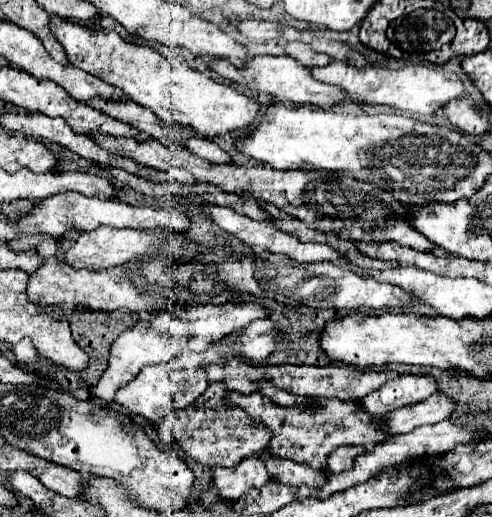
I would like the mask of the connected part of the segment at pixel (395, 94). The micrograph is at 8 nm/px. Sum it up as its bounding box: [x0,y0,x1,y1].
[311,61,465,115]

